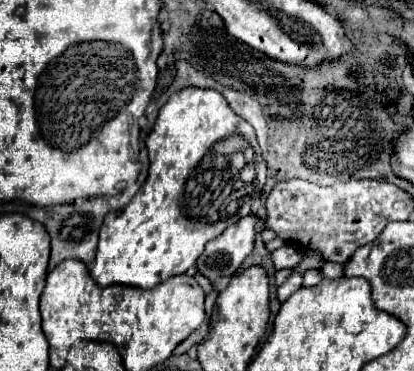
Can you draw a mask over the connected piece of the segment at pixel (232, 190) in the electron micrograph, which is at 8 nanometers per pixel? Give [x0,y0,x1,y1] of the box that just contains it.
[91,86,267,288]

